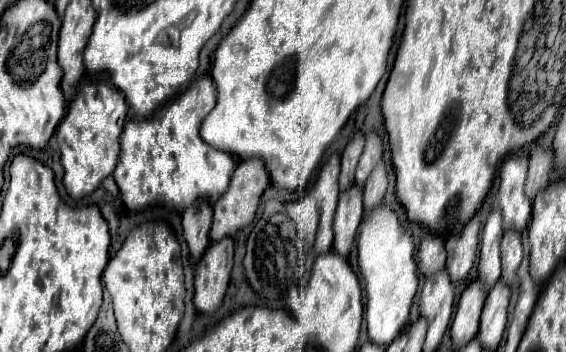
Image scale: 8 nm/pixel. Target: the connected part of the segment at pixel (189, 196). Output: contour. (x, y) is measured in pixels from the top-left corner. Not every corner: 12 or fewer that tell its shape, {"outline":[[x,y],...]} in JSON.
{"outline":[[212,78],[126,122],[114,180],[132,212],[214,204],[236,168],[200,138]]}

